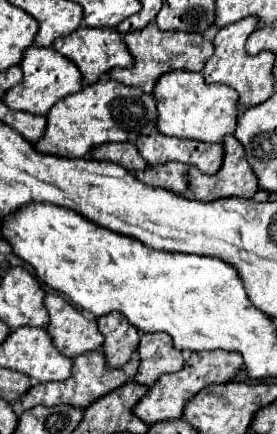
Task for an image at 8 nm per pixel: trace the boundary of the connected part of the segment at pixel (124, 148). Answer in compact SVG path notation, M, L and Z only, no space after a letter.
M103 143L103 145L95 145L91 155L93 155L93 159L113 161L113 163L117 163L117 165L129 169L129 171L137 171L137 169L145 169L147 167L143 157L139 155L135 145L131 145L131 143Z

